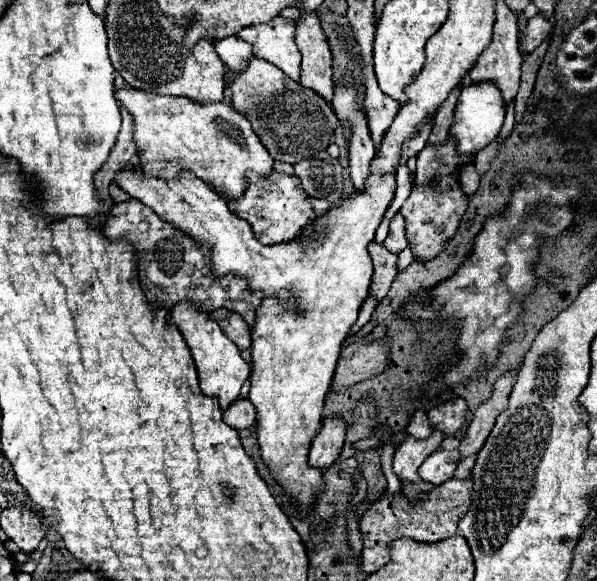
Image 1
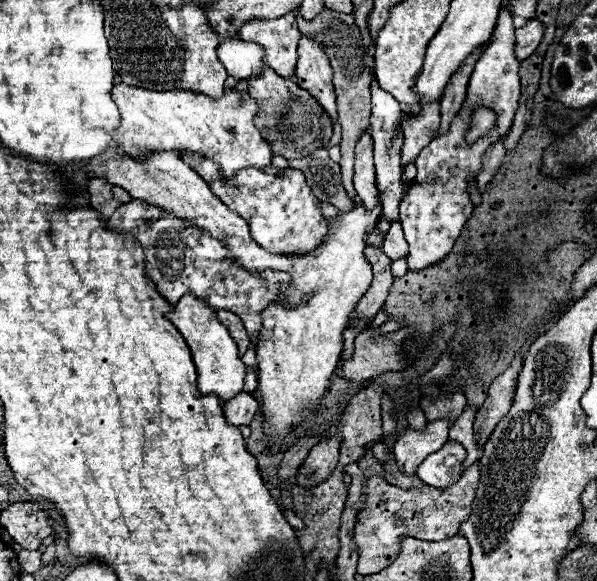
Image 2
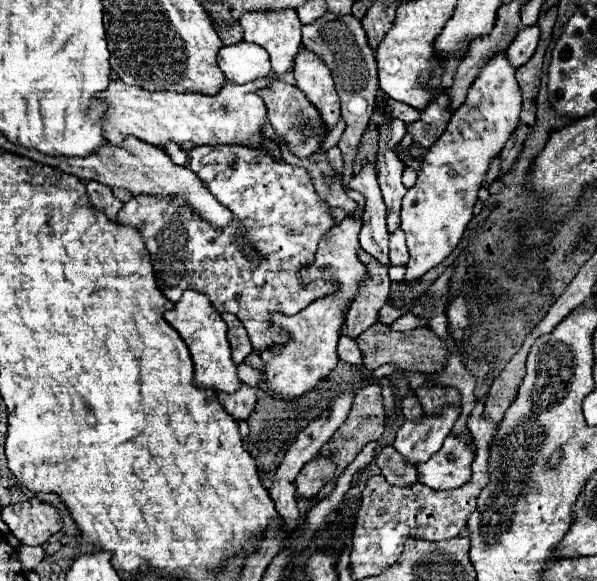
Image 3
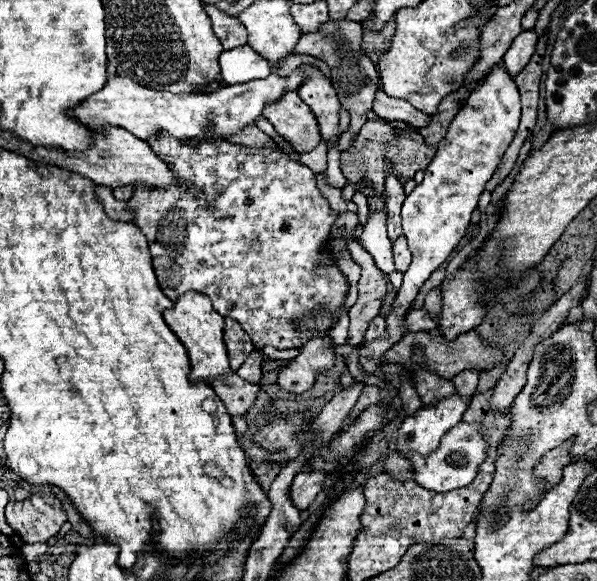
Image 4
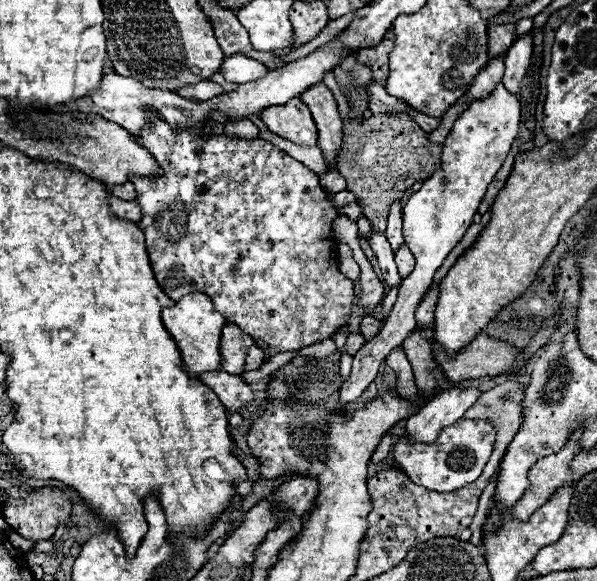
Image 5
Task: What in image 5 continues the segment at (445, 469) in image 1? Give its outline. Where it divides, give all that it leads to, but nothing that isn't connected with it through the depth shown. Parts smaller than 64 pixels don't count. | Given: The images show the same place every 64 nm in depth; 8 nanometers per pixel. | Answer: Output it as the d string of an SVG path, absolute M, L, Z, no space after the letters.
M460 418L456 424L440 432L436 444L416 444L400 438L394 448L394 460L402 466L412 482L422 484L434 492L452 492L472 484L482 474L482 468L488 462L496 440L492 432L494 428L490 422Z

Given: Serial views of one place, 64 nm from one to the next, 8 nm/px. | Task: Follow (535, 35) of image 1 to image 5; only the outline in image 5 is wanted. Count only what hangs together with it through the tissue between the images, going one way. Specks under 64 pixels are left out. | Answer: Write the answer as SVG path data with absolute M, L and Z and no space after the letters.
M520 34L512 44L512 48L506 52L504 58L506 72L502 78L504 86L516 96L520 96L520 80L528 72L530 60L532 60L532 34Z

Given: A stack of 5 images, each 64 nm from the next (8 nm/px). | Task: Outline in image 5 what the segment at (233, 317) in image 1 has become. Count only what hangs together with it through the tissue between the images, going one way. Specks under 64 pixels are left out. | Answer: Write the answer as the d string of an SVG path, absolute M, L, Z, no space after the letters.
M226 322L222 328L222 340L220 340L220 354L224 358L224 372L230 374L242 374L246 354L254 340L242 332L236 324Z

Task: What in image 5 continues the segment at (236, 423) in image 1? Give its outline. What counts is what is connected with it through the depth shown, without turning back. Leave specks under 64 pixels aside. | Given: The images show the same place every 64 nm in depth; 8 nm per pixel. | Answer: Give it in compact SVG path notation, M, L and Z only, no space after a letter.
M212 372L208 376L200 376L200 380L216 392L228 412L240 412L254 398L254 392L242 380L242 376L232 376L228 372Z

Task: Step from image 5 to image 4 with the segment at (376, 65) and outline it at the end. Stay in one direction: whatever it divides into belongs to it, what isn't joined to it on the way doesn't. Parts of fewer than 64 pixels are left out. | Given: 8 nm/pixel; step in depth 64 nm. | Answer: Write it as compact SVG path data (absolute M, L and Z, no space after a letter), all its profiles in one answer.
M394 16L378 32L370 30L368 26L364 28L364 52L372 56L374 64L378 64L378 56L382 56L384 48L388 48L388 40L392 40L392 32L394 32Z

